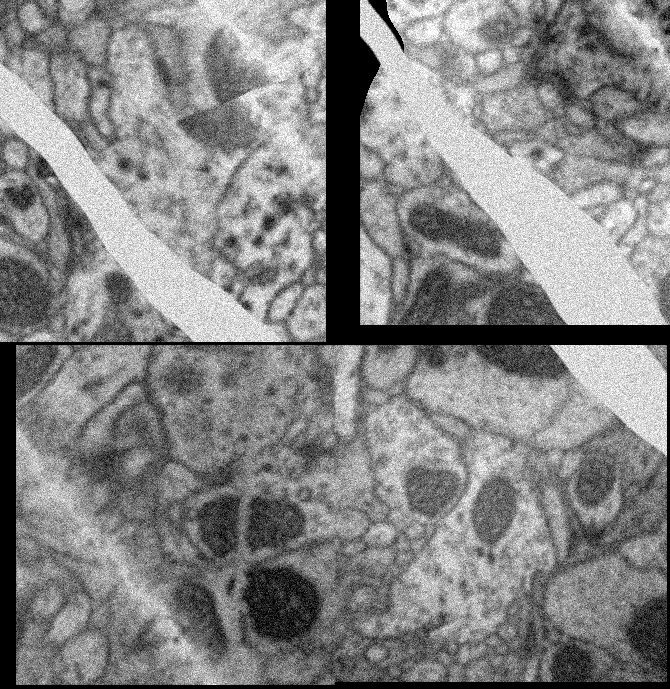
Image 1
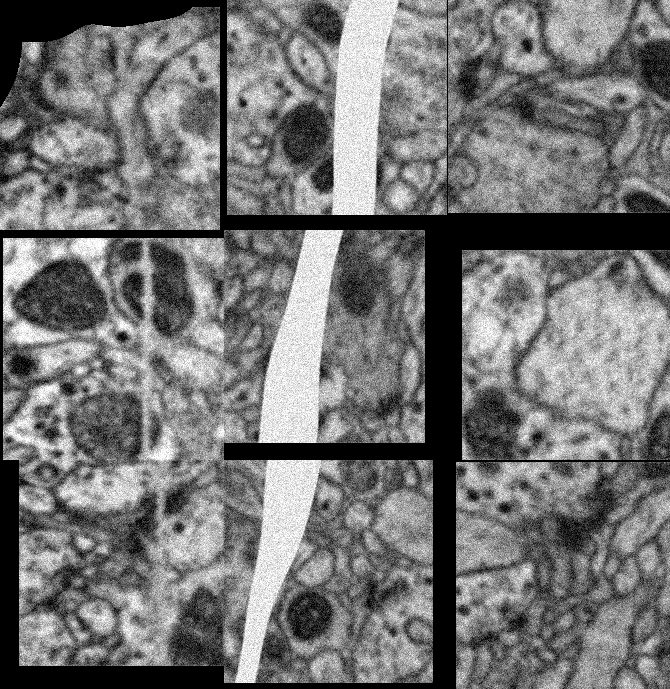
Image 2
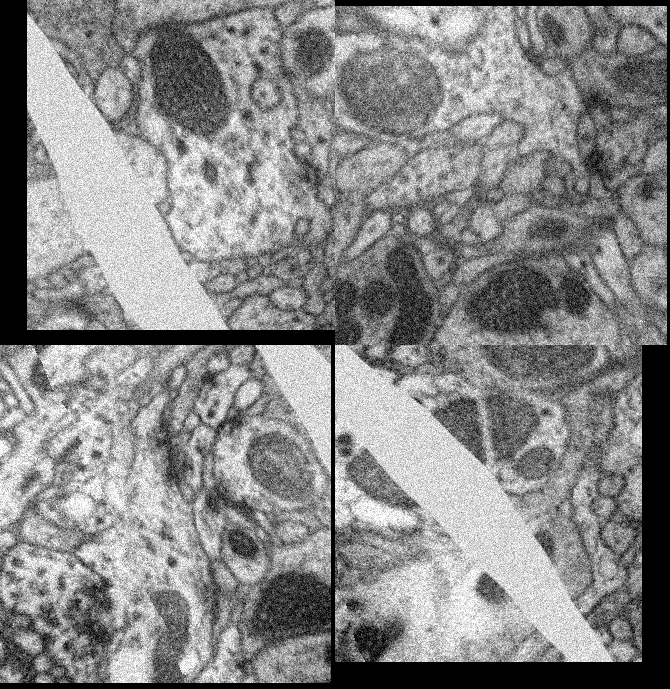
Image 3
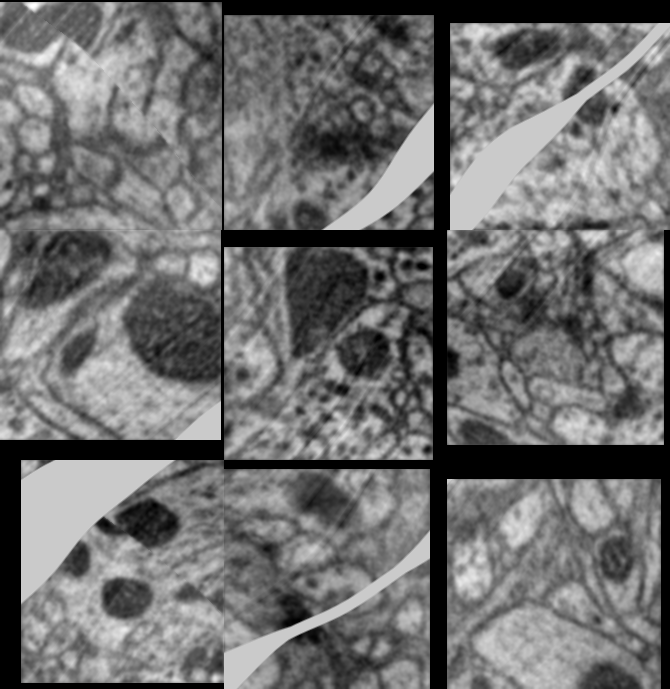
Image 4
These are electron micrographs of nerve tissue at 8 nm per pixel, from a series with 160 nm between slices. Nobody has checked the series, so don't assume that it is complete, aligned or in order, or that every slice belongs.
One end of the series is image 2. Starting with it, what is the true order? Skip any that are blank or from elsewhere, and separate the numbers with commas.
2, 3, 1, 4

